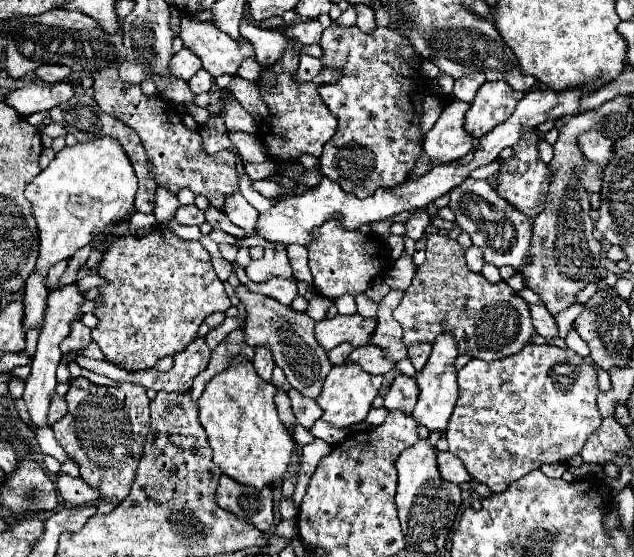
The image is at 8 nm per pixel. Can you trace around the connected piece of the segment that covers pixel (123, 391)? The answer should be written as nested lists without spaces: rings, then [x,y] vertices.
[[[78,377],[66,393],[68,413],[52,431],[72,461],[80,465],[82,479],[96,483],[100,493],[118,503],[130,493],[138,461],[144,453],[144,441],[150,429],[150,399],[140,385],[120,383],[120,387],[98,387]]]

